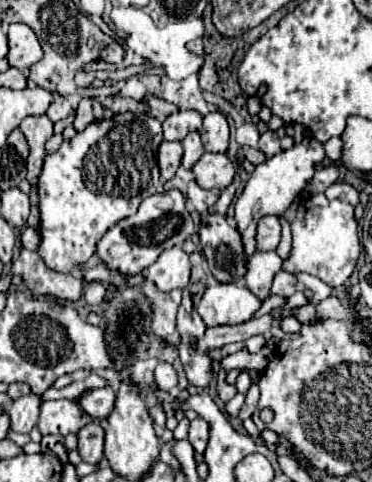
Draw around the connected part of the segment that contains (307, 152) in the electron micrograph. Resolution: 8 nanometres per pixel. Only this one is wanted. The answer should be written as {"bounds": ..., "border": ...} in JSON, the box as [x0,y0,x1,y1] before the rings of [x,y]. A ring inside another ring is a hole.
{"bounds":[235,135,325,257],"border":[[[307,135],[303,137],[301,143],[293,145],[287,151],[281,151],[279,155],[267,159],[265,163],[257,165],[253,169],[253,173],[249,175],[249,181],[241,193],[241,197],[235,203],[235,219],[237,219],[237,229],[243,235],[243,245],[245,245],[245,253],[251,257],[257,251],[257,243],[255,243],[255,235],[257,235],[257,223],[261,217],[265,215],[275,215],[281,217],[291,203],[295,201],[295,197],[303,191],[303,187],[311,181],[311,177],[315,175],[317,165],[321,165],[325,161],[325,151],[323,145]]]}

